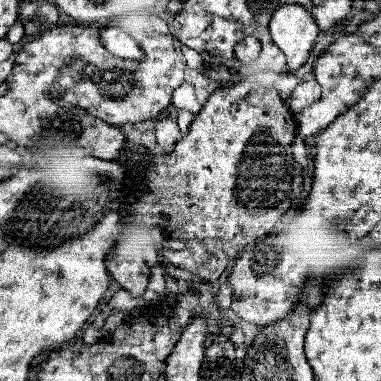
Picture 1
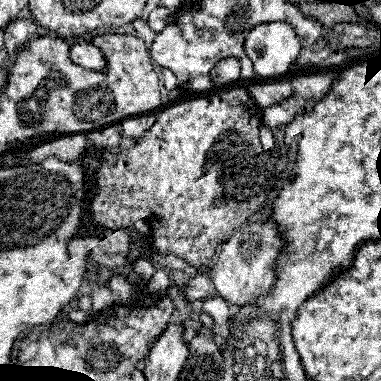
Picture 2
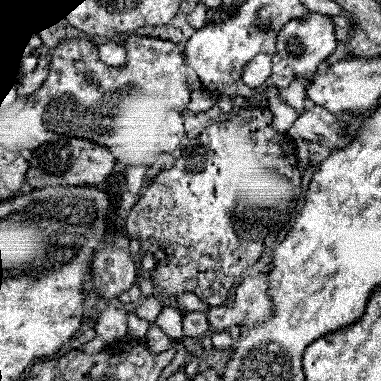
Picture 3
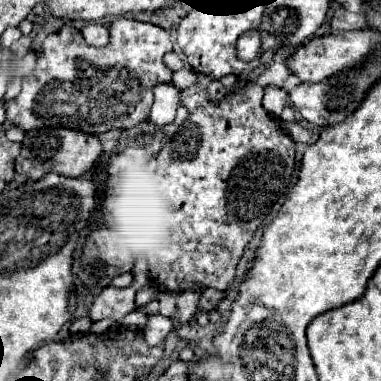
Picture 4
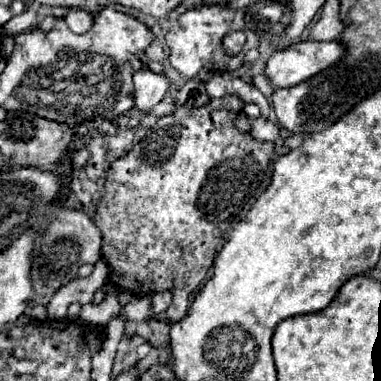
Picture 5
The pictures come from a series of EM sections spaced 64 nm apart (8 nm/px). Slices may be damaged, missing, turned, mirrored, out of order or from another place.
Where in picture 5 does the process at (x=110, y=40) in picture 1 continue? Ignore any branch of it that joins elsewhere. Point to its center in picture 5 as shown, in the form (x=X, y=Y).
(x=80, y=23)

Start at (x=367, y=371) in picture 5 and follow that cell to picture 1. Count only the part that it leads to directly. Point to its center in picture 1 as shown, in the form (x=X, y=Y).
(x=364, y=341)

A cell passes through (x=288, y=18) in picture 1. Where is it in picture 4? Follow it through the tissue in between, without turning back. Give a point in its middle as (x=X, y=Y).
(x=297, y=10)

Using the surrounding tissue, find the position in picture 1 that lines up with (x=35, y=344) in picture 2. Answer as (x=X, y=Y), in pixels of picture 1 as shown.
(x=48, y=363)

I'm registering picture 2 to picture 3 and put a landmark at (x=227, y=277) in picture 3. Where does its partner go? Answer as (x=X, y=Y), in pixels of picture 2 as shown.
(x=214, y=240)

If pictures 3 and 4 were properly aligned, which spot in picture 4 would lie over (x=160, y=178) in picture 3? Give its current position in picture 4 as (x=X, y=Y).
(x=155, y=160)

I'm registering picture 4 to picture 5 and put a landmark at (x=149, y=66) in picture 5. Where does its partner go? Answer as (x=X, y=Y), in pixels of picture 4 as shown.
(x=165, y=72)

